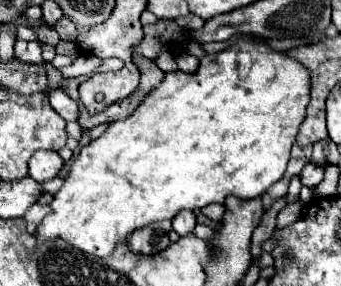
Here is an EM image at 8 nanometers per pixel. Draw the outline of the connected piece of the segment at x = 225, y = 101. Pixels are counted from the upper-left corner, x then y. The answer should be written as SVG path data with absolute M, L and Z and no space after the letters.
M239 39L233 47L221 51L217 55L205 55L195 73L183 73L183 71L167 73L165 81L145 97L145 101L139 105L139 109L135 109L135 113L131 117L111 123L99 139L91 141L87 147L83 147L79 151L79 155L73 159L69 175L63 181L63 187L53 195L53 201L49 203L51 213L37 227L37 233L35 233L37 241L43 243L43 241L63 239L63 241L67 241L67 245L71 245L83 253L89 253L95 257L111 257L115 247L121 245L123 241L127 241L127 237L133 231L147 227L155 221L173 219L183 209L193 211L193 209L203 209L209 203L225 203L225 199L229 195L235 195L245 201L263 195L273 183L277 183L283 177L283 173L287 169L289 151L295 143L299 123L305 119L307 103L309 103L309 71L301 63L289 59L285 53L273 51L261 43L253 43L251 39Z

